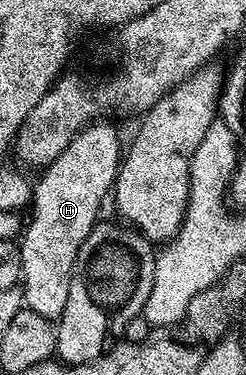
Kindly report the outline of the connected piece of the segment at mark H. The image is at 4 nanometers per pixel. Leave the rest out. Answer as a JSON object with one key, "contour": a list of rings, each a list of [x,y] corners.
{"contour":[[[85,125],[62,153],[43,167],[41,174],[44,175],[38,180],[35,179],[30,201],[32,215],[23,223],[18,245],[22,256],[22,276],[20,277],[22,302],[27,309],[38,312],[38,316],[56,320],[59,319],[62,308],[66,308],[66,296],[70,296],[70,280],[76,257],[86,236],[101,217],[100,205],[103,204],[104,197],[107,194],[109,197],[113,189],[121,157],[122,142],[120,146],[120,138],[116,135],[114,127]]]}

